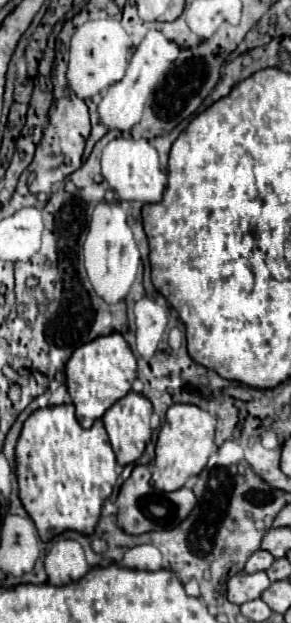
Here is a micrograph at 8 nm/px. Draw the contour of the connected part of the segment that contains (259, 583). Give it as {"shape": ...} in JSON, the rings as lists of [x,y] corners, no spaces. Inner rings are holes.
{"shape":[[[265,571],[259,573],[237,573],[227,581],[227,599],[235,605],[247,603],[257,599],[267,587],[269,587],[269,577]]]}

